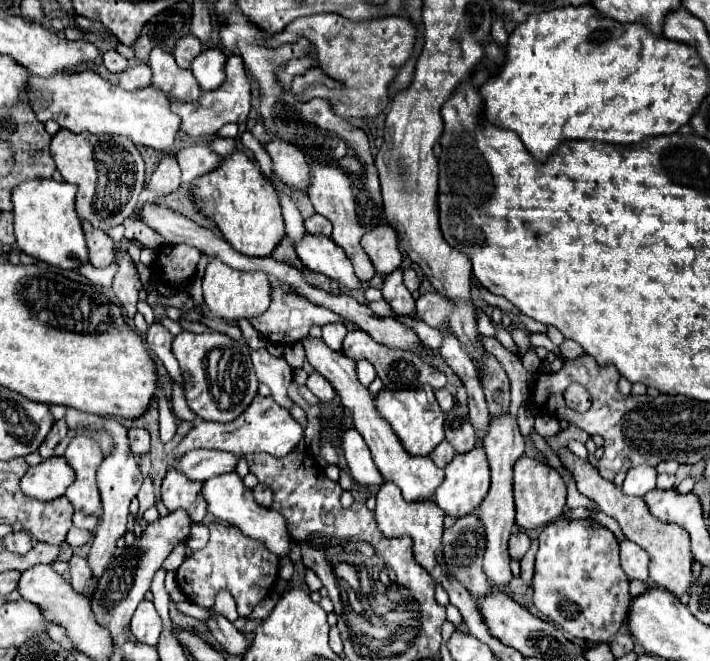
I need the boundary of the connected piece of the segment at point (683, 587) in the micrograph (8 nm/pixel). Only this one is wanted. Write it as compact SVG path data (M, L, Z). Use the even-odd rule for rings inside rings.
M561 448L559 450L559 458L561 458L563 466L571 470L571 474L573 474L573 478L577 482L577 490L581 494L585 494L587 498L595 500L601 512L605 512L607 516L611 516L611 518L615 518L619 522L619 526L621 526L623 534L627 536L627 540L633 540L635 544L639 544L649 554L649 560L651 560L649 562L649 578L657 586L669 590L675 596L681 596L683 592L687 592L691 582L693 582L693 576L691 576L693 554L689 550L689 534L687 534L687 530L683 526L679 526L679 524L661 522L659 518L655 518L649 512L649 508L643 502L643 498L623 494L623 490L617 488L613 482L601 478L597 468L591 462L577 458L569 448Z

